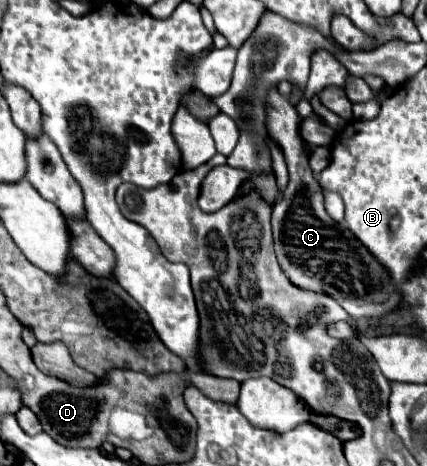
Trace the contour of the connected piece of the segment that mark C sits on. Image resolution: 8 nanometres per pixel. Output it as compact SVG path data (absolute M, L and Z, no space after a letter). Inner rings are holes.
M278 87L270 89L266 95L266 127L268 135L282 147L290 175L282 199L272 209L274 251L280 269L294 287L332 297L356 321L384 315L398 305L400 295L394 291L382 265L376 265L378 261L366 253L366 247L362 247L362 243L346 227L332 221L326 213L324 191L310 171L306 141L298 131L300 123L302 119L296 109L284 95L280 95Z

